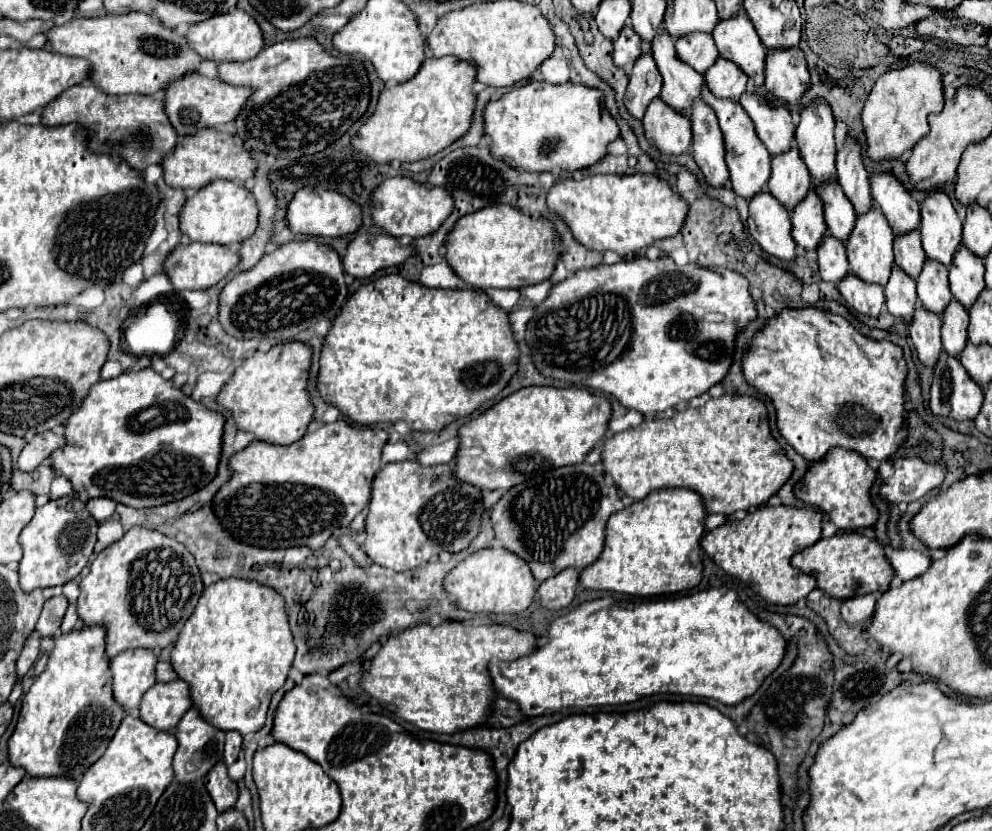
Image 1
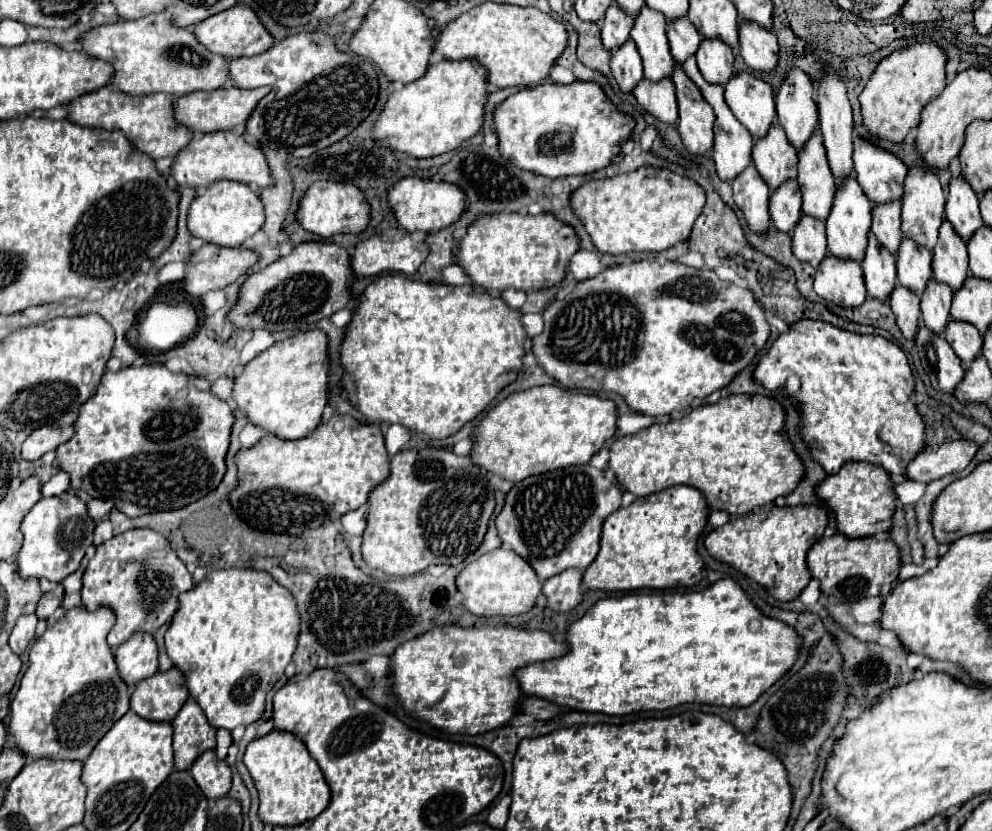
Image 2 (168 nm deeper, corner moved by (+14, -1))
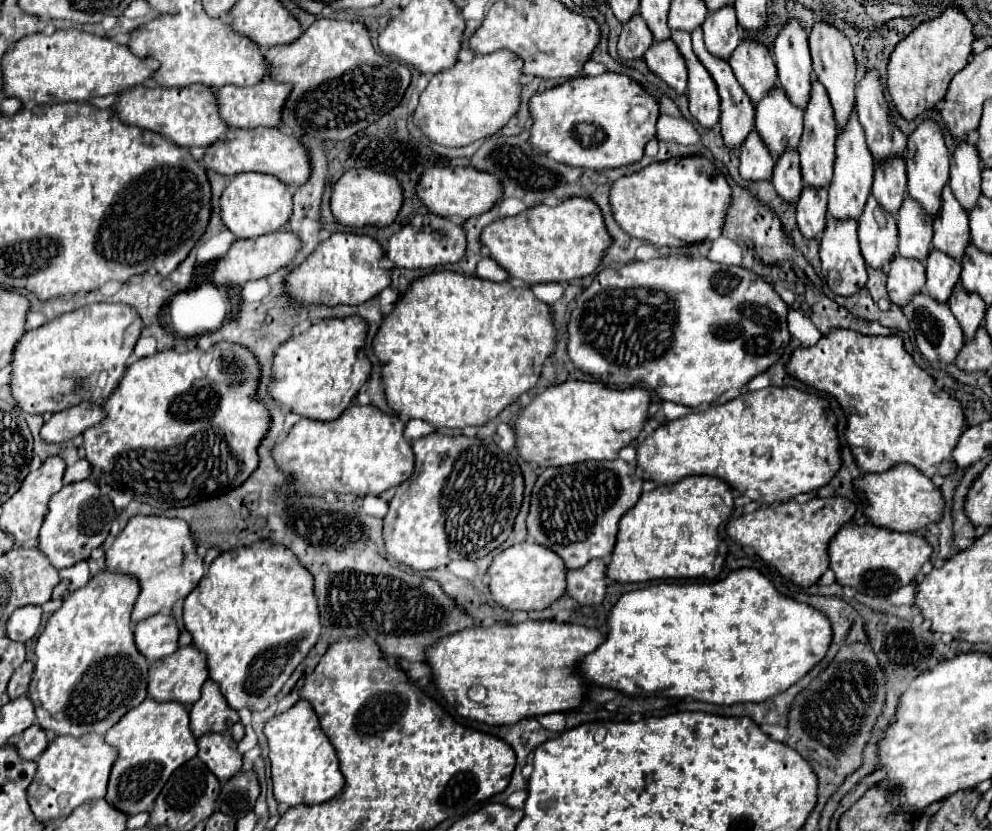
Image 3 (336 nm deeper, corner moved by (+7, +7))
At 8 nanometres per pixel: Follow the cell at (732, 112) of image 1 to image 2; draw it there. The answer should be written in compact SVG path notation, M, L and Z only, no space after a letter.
M692 55L690 59L686 59L684 63L684 69L686 73L690 75L690 79L700 87L704 99L712 105L712 109L716 111L716 125L714 125L714 147L712 147L712 159L716 163L716 171L720 175L720 179L724 181L730 181L734 179L740 171L744 171L748 165L750 165L750 153L752 153L752 135L750 131L746 131L738 119L734 117L734 113L726 107L726 101L724 101L724 87L718 87L716 83L706 83L706 79L702 77L702 73L698 71L696 67L696 57Z

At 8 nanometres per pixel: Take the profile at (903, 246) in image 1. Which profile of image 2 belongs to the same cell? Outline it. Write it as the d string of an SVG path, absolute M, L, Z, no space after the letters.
M900 199L894 203L882 203L878 207L872 205L872 231L882 243L882 247L890 249L894 255L898 255L900 247Z

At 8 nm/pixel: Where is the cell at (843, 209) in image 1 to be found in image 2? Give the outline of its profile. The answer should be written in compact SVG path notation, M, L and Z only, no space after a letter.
M820 127L798 151L798 183L802 191L802 211L816 219L826 219L836 193L836 179L828 167Z

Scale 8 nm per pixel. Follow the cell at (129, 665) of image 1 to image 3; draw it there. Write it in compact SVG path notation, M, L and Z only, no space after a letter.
M155 615L135 625L135 645L147 661L159 661L177 651L179 629L171 615Z

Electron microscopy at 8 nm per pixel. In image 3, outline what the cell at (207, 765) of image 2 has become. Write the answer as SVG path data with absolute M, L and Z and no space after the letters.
M207 733L199 739L197 757L209 767L209 771L225 783L241 771L241 755L237 743L229 733Z

